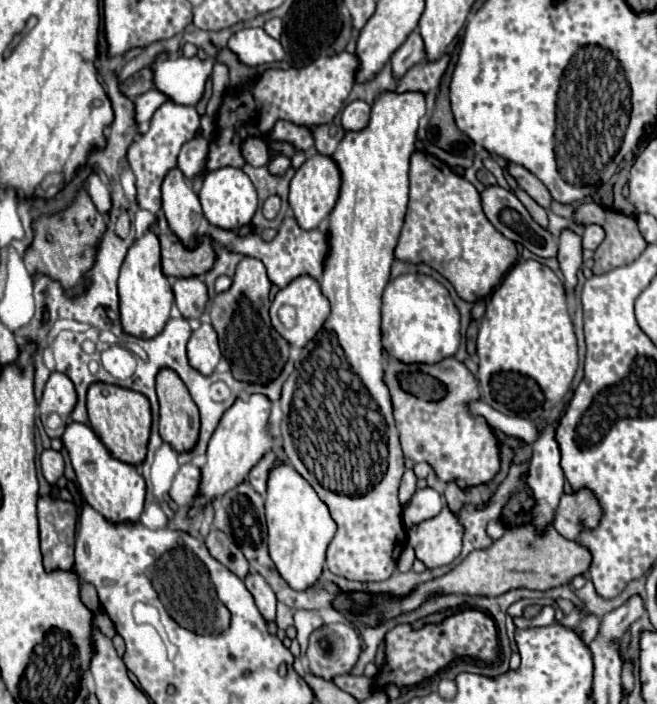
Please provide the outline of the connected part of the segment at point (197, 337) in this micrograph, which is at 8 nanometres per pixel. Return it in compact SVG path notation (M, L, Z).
M202 323L198 331L192 333L188 341L188 361L194 369L198 369L202 375L210 375L222 353L218 347L218 335L210 323Z

